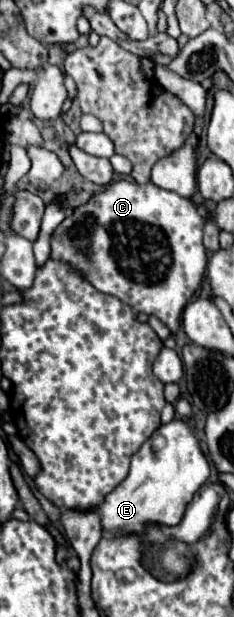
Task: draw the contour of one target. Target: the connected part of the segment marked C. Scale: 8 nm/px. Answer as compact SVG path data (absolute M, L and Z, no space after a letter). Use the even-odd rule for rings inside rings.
M120 179L94 193L88 203L76 207L74 213L54 229L50 237L50 259L70 265L100 293L118 297L134 311L158 317L174 337L180 327L184 307L190 303L204 277L208 257L202 245L202 229L204 219L190 199L180 197L174 191L160 189L152 183L140 185L136 181Z

